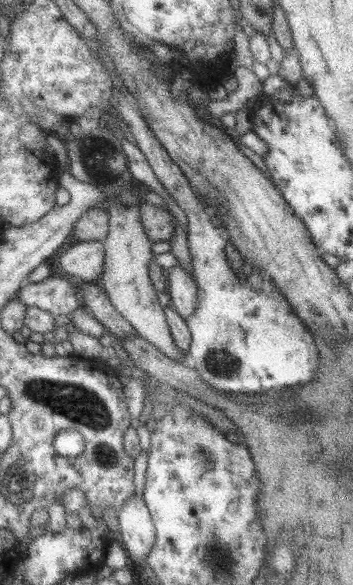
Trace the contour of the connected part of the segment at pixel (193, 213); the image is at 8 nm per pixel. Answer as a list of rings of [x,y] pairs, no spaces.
[[[121,93],[116,110],[131,129],[137,140],[136,146],[144,153],[156,178],[184,210],[189,222],[189,251],[199,290],[198,307],[187,320],[192,337],[187,354],[193,369],[218,391],[248,395],[274,388],[302,386],[314,380],[321,362],[311,330],[294,313],[278,286],[272,284],[272,292],[266,294],[262,289],[252,289],[247,281],[242,283],[234,275],[224,253],[228,237],[222,228],[214,226],[188,179],[148,126],[134,96]]]

